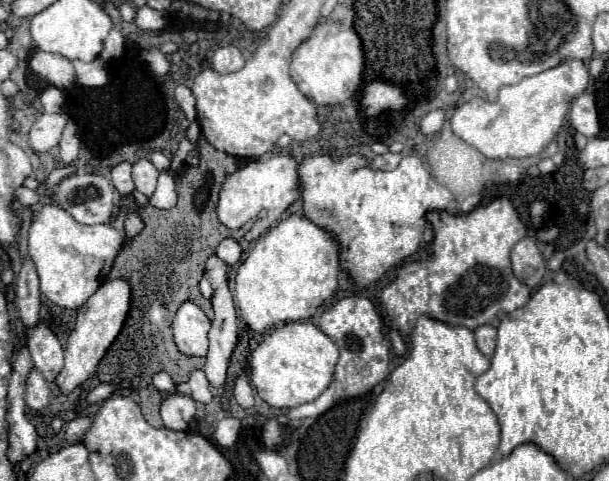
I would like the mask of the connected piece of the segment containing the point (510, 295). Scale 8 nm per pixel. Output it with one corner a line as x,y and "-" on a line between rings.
499,197
485,207
477,207
467,215
451,215
447,211
429,211
425,215
433,223
433,259
427,263
407,263
399,269
397,279
385,287
381,301
391,323
407,339
419,315
429,313
449,325
477,329
481,323
497,323
509,311
529,301
531,289
511,271
509,253
513,245
525,237
527,229
509,199

